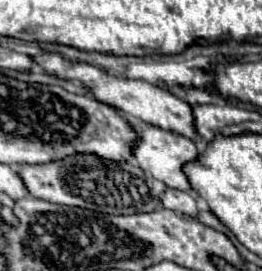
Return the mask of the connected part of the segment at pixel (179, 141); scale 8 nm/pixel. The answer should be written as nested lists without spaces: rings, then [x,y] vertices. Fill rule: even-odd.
[[[128,116],[128,122],[132,124],[132,128],[138,132],[140,136],[140,144],[134,148],[134,158],[138,162],[138,166],[142,170],[146,170],[146,174],[154,176],[156,180],[162,180],[168,188],[176,188],[176,190],[192,190],[182,166],[186,162],[194,162],[194,158],[198,158],[198,150],[196,150],[196,144],[190,140],[190,138],[184,138],[184,136],[178,136],[178,134],[172,134],[172,132],[166,132],[166,130],[160,130],[156,126],[150,126],[150,124],[144,124],[140,122],[138,118],[130,118]]]

